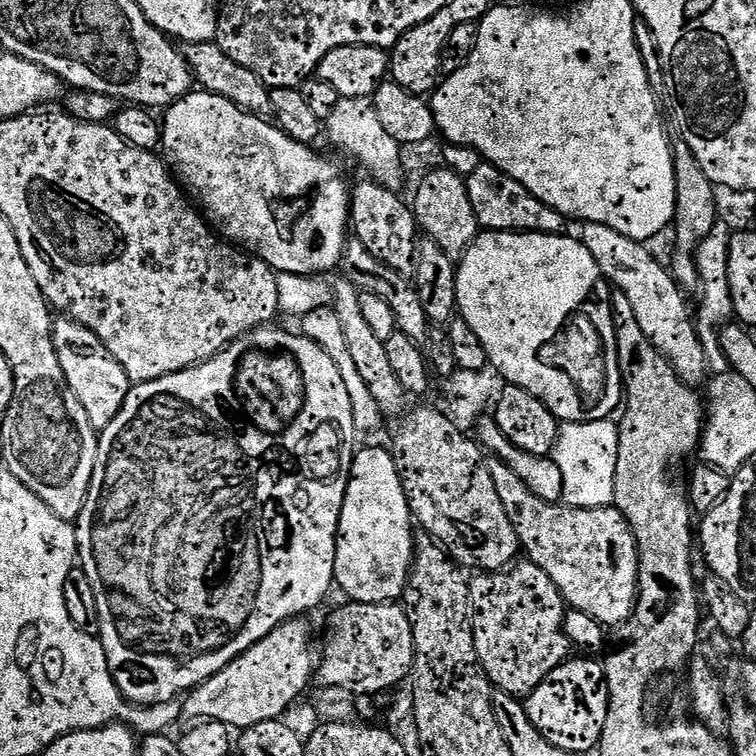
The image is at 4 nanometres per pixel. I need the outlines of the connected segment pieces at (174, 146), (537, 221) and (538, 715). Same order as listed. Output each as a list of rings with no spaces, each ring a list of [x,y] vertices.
[[[193,90],[171,105],[162,116],[162,156],[170,165],[171,171],[189,189],[192,187],[196,191],[196,196],[200,199],[201,204],[199,207],[203,209],[207,219],[214,225],[215,231],[225,241],[255,254],[259,259],[266,261],[271,268],[275,268],[277,273],[289,272],[294,275],[315,277],[317,274],[326,274],[322,272],[330,271],[335,264],[337,267],[344,259],[344,245],[350,236],[350,184],[347,184],[340,177],[339,166],[331,164],[328,160],[323,160],[315,152],[316,150],[315,147],[307,144],[294,142],[286,133],[281,132],[275,123],[259,116],[251,116],[248,112],[243,112],[238,106],[234,106],[234,102],[230,102],[221,96],[215,96],[213,92]]]
[[[483,162],[467,173],[470,206],[474,206],[476,220],[481,229],[493,232],[546,232],[560,234],[565,231],[565,217],[555,212],[549,204],[543,204],[530,194],[522,182],[510,178],[493,164]]]
[[[569,658],[526,697],[528,717],[556,748],[570,754],[588,752],[597,747],[606,726],[608,713],[608,682],[604,678],[604,665],[596,658]]]

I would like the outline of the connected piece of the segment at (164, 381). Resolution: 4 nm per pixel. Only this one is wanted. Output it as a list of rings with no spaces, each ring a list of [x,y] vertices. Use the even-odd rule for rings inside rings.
[[[265,326],[256,328],[253,332],[247,332],[244,336],[237,338],[233,344],[224,348],[214,358],[210,358],[201,364],[195,364],[192,368],[163,376],[157,380],[151,380],[145,384],[132,384],[128,389],[128,397],[122,406],[122,410],[118,410],[118,418],[114,418],[114,422],[110,422],[110,426],[106,426],[99,433],[98,454],[102,454],[102,456],[96,456],[94,478],[90,482],[88,497],[79,520],[75,521],[78,564],[79,567],[83,568],[86,578],[90,578],[90,586],[94,586],[94,598],[98,598],[98,622],[100,623],[98,639],[108,659],[110,674],[125,700],[131,703],[141,706],[166,704],[169,700],[178,698],[178,690],[184,691],[185,694],[191,692],[192,687],[188,685],[188,646],[190,644],[196,646],[194,652],[198,650],[198,646],[216,646],[218,648],[216,658],[212,656],[212,662],[208,662],[208,672],[214,670],[214,674],[218,674],[218,670],[222,670],[230,662],[234,662],[234,658],[238,658],[246,650],[250,650],[250,646],[262,642],[262,638],[266,638],[266,634],[273,632],[278,625],[308,614],[304,612],[318,607],[327,598],[328,591],[333,591],[336,579],[336,537],[340,531],[340,511],[342,510],[342,502],[346,498],[346,486],[352,469],[352,457],[358,451],[358,443],[356,444],[358,433],[350,410],[350,390],[346,390],[346,382],[342,382],[342,374],[338,374],[338,366],[334,366],[330,354],[326,354],[326,350],[322,350],[322,346],[318,346],[303,334],[297,334],[295,331],[293,331],[294,333],[283,332],[282,329],[276,327]]]

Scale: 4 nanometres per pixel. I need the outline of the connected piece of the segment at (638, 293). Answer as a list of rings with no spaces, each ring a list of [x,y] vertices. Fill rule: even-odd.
[[[585,223],[583,228],[582,243],[588,247],[590,254],[594,254],[594,262],[598,262],[605,280],[615,285],[619,292],[626,294],[646,338],[669,360],[685,383],[703,385],[710,376],[707,356],[700,338],[692,338],[697,332],[697,325],[694,323],[693,313],[688,313],[685,293],[672,277],[671,271],[665,265],[663,268],[652,257],[652,252],[648,249],[651,247],[645,246],[641,241],[626,238],[618,234],[618,230],[610,230],[610,226]]]

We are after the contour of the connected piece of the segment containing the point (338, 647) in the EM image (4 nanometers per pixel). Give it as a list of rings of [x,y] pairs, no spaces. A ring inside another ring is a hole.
[[[344,602],[328,620],[328,640],[318,660],[318,680],[328,688],[345,688],[353,694],[379,694],[403,685],[411,677],[416,651],[403,603]]]

